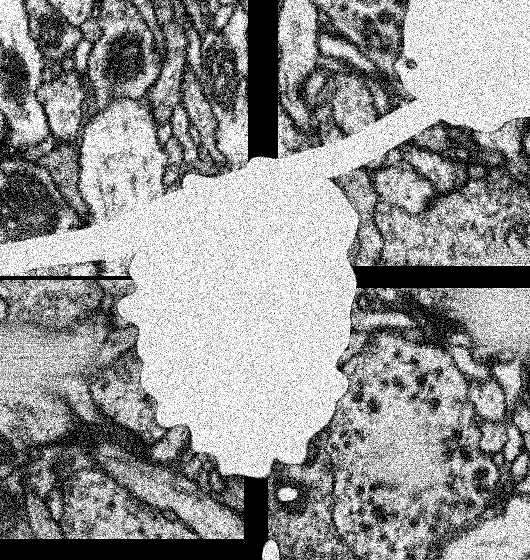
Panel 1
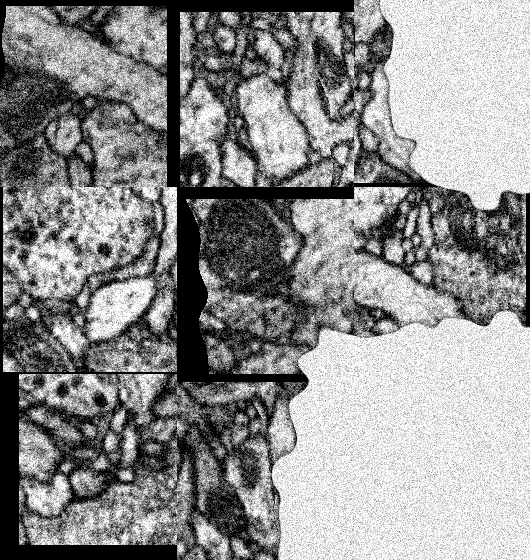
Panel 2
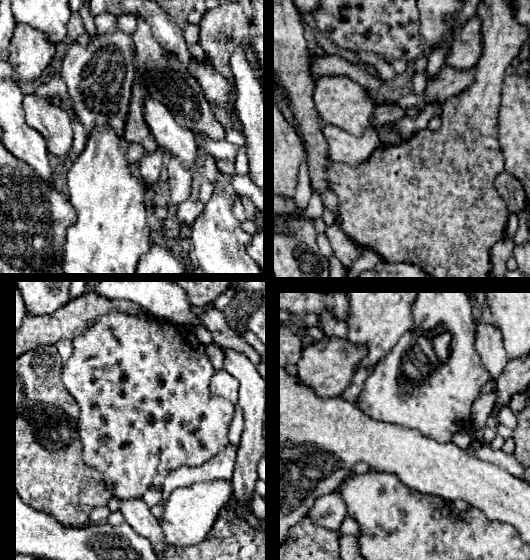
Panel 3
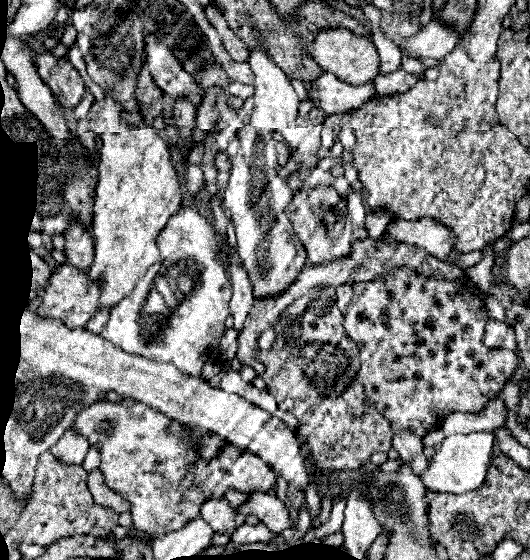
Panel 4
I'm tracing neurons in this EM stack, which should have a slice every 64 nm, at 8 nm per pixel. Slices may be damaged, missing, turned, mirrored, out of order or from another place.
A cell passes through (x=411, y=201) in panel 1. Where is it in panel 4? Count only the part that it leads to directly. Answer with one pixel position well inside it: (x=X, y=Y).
(x=332, y=96)

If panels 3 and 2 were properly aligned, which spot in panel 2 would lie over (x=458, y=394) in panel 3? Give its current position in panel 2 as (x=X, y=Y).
(x=378, y=202)

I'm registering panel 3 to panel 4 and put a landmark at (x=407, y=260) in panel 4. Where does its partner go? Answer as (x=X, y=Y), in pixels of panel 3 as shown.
(x=127, y=316)

